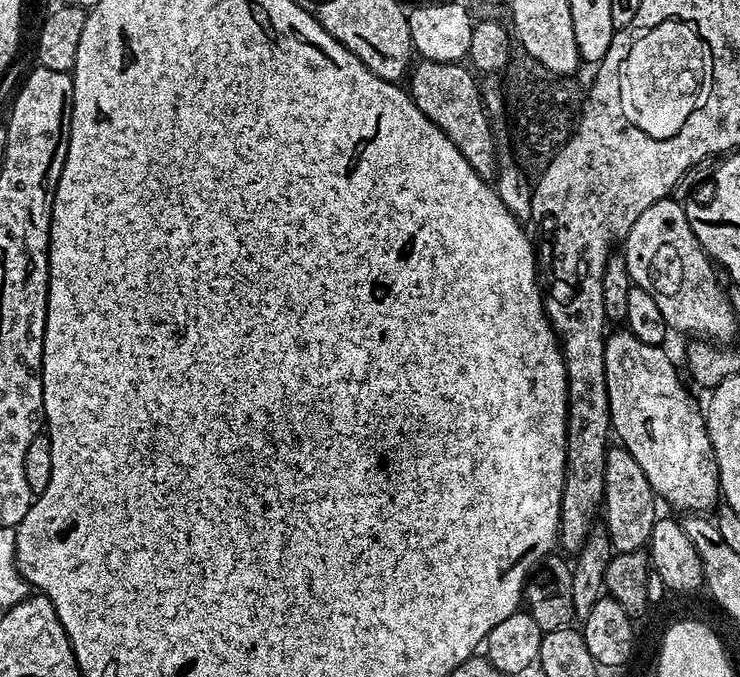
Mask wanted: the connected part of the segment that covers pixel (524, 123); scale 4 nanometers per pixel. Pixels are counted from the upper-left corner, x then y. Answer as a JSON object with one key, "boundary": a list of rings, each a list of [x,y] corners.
{"boundary":[[[523,50],[513,51],[508,59],[508,66],[502,73],[502,89],[504,97],[504,111],[508,118],[508,132],[512,135],[510,151],[520,168],[529,177],[538,178],[550,166],[556,157],[556,152],[572,137],[578,123],[578,113],[582,103],[582,88],[575,84],[571,75],[560,75],[548,70],[542,63],[536,61]]]}

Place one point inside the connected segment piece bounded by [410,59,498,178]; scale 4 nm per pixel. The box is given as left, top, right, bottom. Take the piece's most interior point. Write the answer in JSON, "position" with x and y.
{"position":[448,95]}

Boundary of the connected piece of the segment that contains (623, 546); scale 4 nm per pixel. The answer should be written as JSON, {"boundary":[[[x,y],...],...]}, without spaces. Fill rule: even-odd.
{"boundary":[[[623,446],[609,447],[604,467],[602,524],[604,522],[603,527],[617,553],[638,552],[647,545],[658,519],[656,504],[658,497],[652,491],[646,474],[642,474],[642,466],[634,462],[634,454],[630,454]]]}

